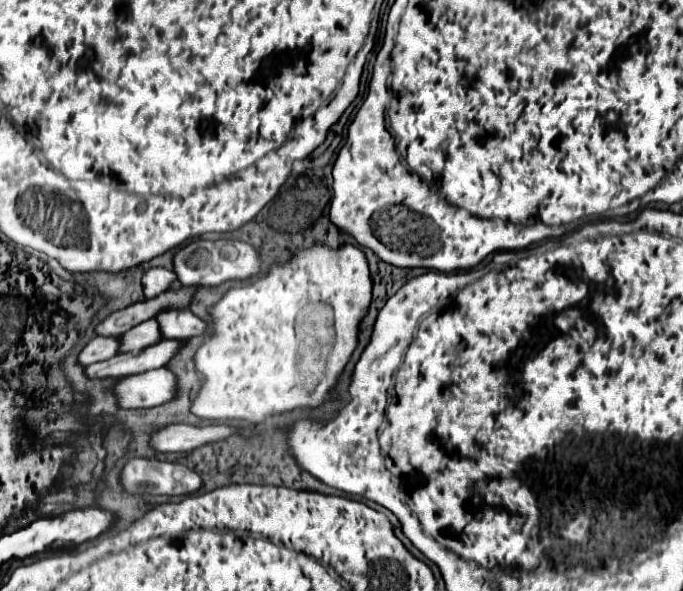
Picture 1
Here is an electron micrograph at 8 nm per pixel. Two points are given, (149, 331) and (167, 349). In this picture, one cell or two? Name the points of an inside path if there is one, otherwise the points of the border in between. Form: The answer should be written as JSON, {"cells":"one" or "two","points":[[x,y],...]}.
{"cells":"two","points":[[120,353],[137,352],[143,350],[144,348],[148,348],[148,346],[159,344],[160,340],[163,339]]}

